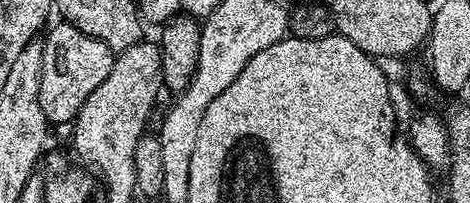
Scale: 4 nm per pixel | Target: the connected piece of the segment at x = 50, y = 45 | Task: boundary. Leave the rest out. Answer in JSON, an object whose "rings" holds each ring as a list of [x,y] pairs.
{"rings":[[[58,22],[52,28],[45,33],[42,45],[44,62],[40,66],[40,110],[44,110],[44,118],[51,125],[69,125],[78,115],[80,106],[88,102],[88,94],[108,78],[115,53],[104,46],[104,42],[76,30],[76,26],[71,24]]]}

